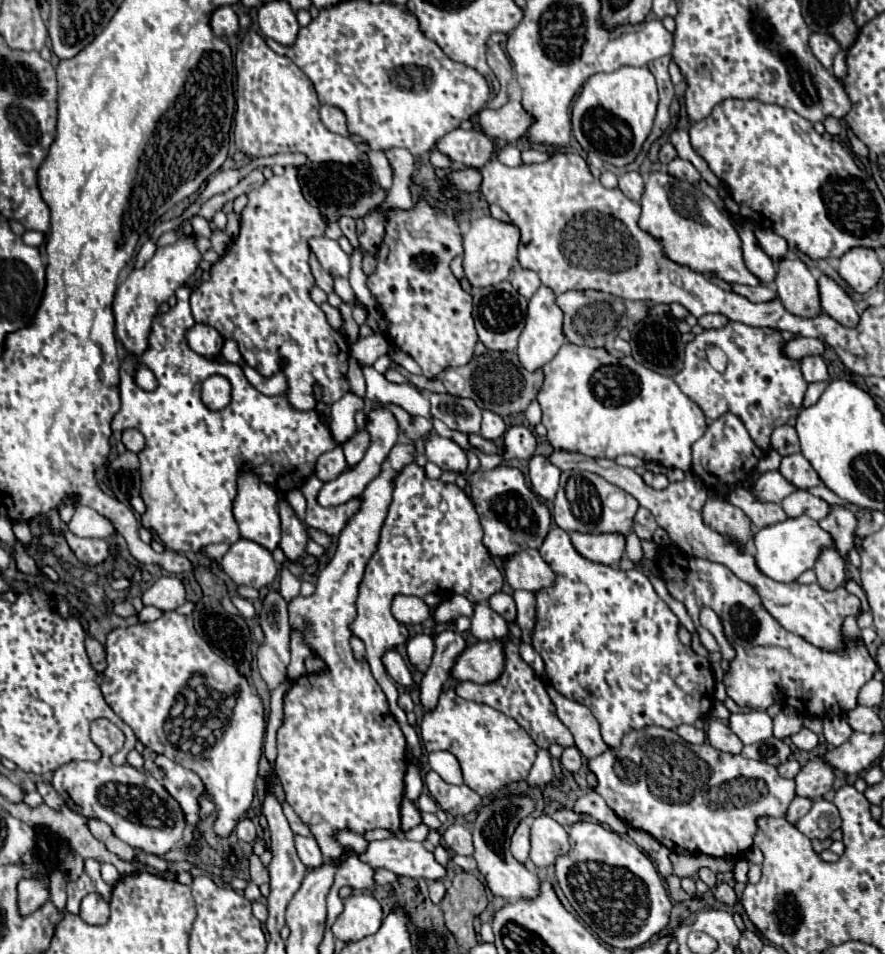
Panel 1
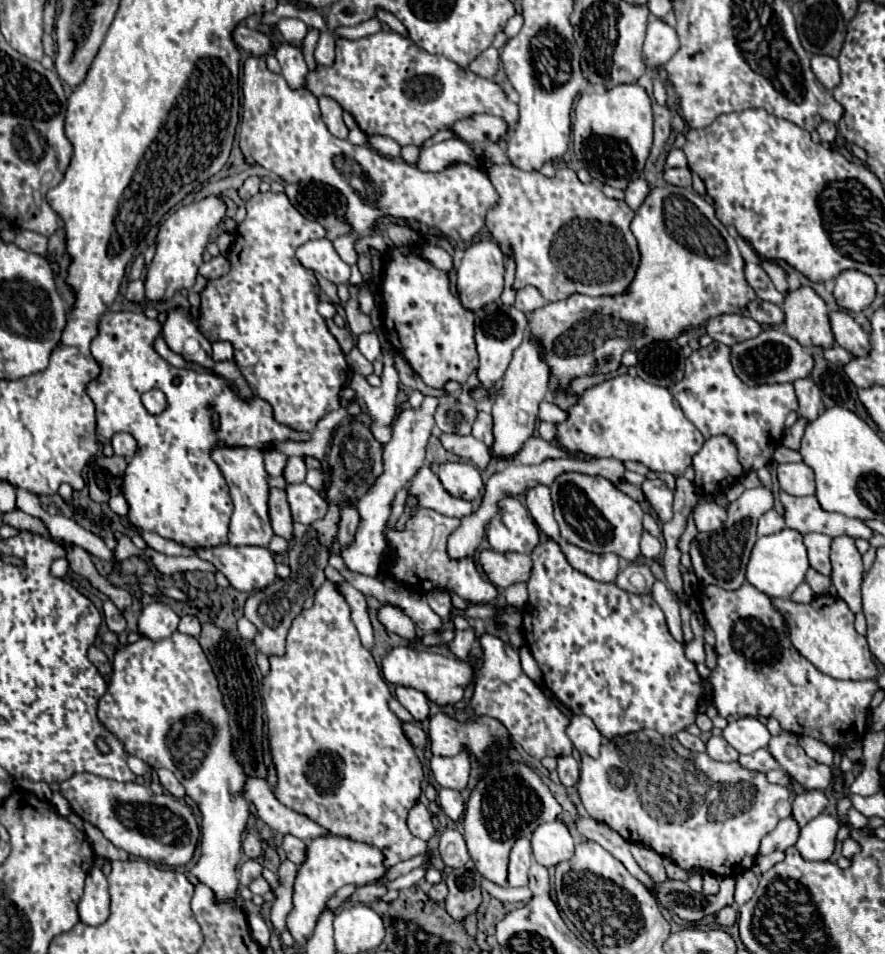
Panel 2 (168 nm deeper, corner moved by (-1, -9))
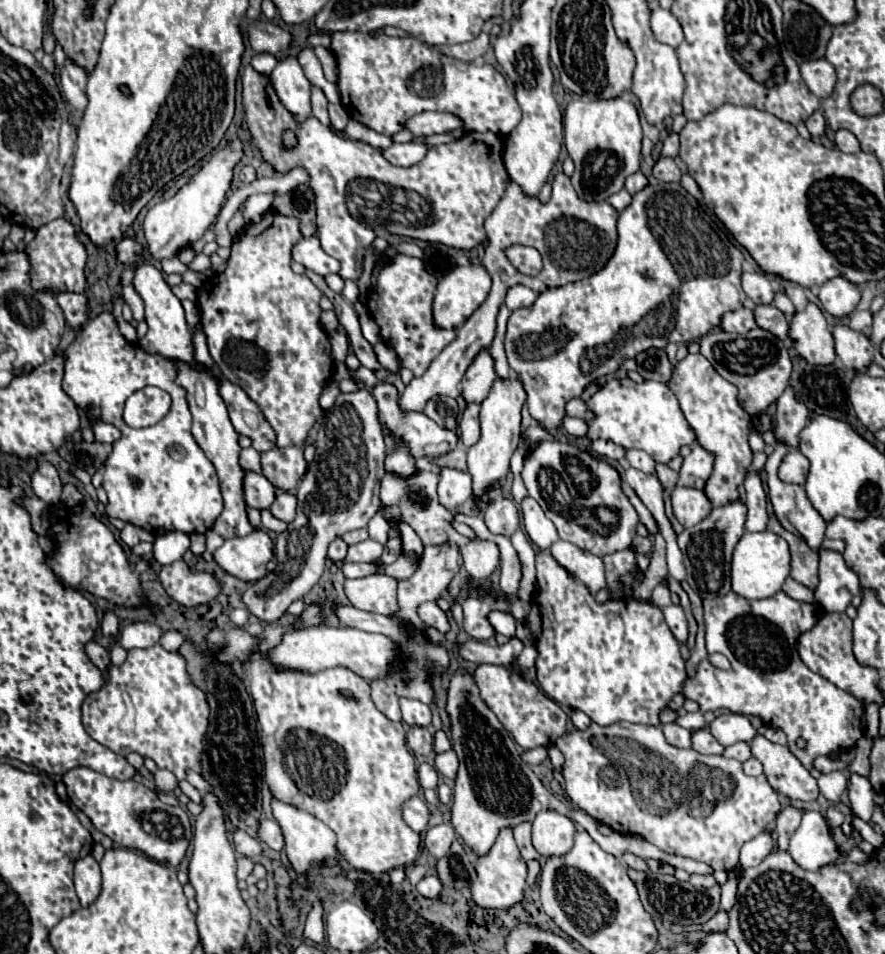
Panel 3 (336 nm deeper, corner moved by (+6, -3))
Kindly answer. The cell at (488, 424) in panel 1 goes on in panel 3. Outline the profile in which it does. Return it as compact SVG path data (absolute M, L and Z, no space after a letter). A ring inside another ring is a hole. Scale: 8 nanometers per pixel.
M467 404L461 418L463 418L459 424L461 442L465 448L469 448L471 444L475 444L479 440L479 422L475 420L475 418L479 418L479 404Z

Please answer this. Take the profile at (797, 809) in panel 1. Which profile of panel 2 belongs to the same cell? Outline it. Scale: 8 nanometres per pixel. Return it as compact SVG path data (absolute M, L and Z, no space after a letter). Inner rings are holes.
M792 816L780 820L780 824L772 832L768 832L768 836L764 836L758 856L768 856L774 850L786 850L794 846L798 840L798 834L800 834L800 828Z

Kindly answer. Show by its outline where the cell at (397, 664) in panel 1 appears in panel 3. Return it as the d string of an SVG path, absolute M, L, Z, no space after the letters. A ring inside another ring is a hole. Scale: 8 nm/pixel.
M399 698L399 706L403 712L403 722L409 726L427 726L431 722L431 710L427 704L415 698Z

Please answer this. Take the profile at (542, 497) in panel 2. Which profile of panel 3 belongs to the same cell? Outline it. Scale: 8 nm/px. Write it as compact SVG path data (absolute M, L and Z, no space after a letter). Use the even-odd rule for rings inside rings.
M531 496L523 498L521 512L523 512L523 526L525 526L531 542L535 542L541 550L551 548L551 544L555 540L559 540L553 522L545 516L541 506Z

